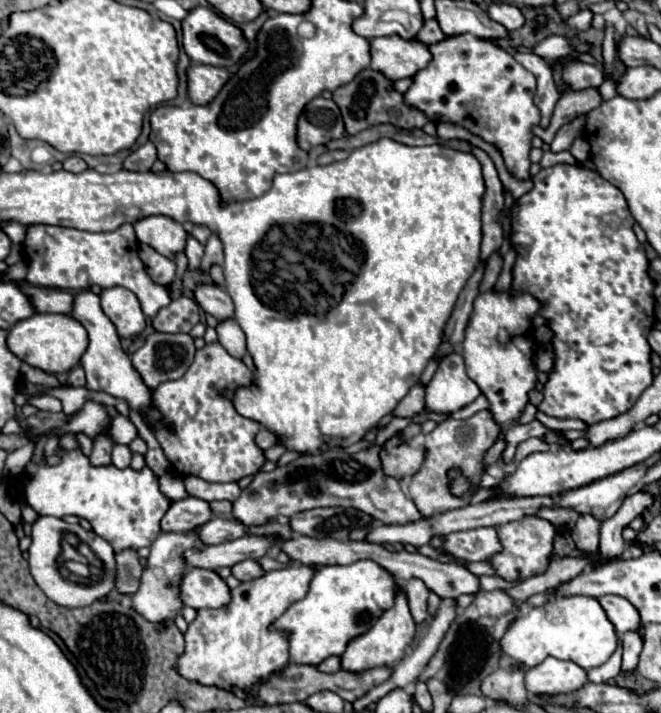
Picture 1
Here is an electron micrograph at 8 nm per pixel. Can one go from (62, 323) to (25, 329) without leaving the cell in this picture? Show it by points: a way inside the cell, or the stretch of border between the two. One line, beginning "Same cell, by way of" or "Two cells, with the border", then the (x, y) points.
Same cell, by way of (55, 329), (35, 325)

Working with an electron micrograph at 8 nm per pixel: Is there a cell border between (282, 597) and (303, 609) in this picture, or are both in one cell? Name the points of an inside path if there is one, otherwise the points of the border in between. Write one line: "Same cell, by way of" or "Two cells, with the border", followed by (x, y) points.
Two cells, with the border (292, 662), (289, 657), (289, 634), (285, 630), (271, 629), (271, 627), (294, 602), (301, 600), (308, 594), (310, 582), (314, 578), (316, 569)

